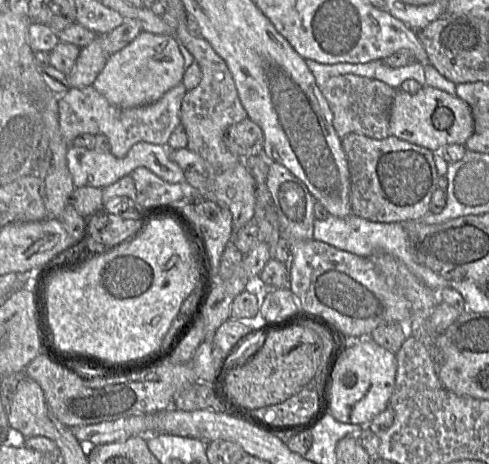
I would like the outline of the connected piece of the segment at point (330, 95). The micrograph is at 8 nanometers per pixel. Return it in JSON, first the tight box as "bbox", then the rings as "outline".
{"bbox":[320,74,396,139],"outline":[[[354,74],[333,76],[320,89],[333,113],[333,126],[340,138],[349,133],[372,139],[384,139],[391,135],[389,117],[396,89],[380,80]]]}

